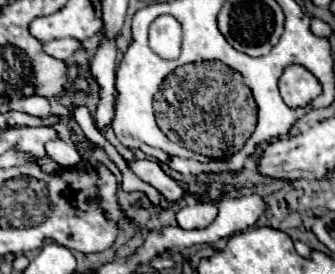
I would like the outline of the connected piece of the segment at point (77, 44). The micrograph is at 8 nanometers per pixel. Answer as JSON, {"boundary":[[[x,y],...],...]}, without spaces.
{"boundary":[[[62,38],[62,40],[52,40],[48,44],[44,44],[44,50],[60,60],[70,58],[74,52],[78,52],[82,48],[82,42],[76,38]]]}

